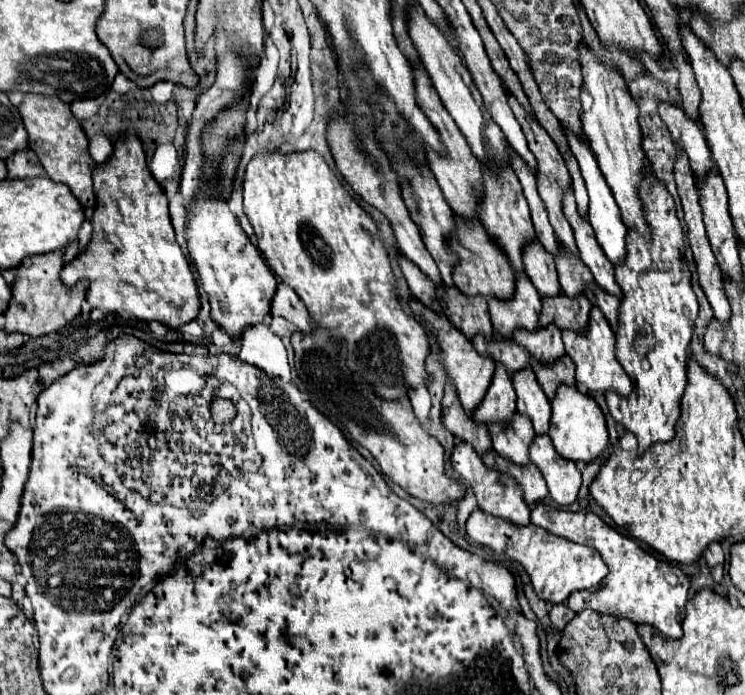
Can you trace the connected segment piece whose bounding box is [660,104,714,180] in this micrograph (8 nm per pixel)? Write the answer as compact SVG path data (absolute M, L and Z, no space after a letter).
M660 104L660 116L672 134L672 142L688 156L696 180L704 180L714 168L714 162L700 126L682 108L672 104Z

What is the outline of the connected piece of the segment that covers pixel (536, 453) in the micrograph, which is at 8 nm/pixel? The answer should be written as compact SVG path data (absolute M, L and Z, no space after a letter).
M548 434L536 436L530 450L530 460L542 472L550 498L558 506L570 506L578 498L580 490L580 472L574 462L560 458L552 446Z

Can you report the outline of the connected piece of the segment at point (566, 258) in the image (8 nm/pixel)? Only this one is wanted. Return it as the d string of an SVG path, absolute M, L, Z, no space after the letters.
M564 248L560 250L560 258L556 258L556 270L562 292L570 298L578 298L594 284L592 272L580 260L572 258Z

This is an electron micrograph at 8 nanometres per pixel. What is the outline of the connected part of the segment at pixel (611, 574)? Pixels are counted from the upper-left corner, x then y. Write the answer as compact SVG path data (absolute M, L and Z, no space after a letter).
M536 504L532 510L532 524L540 526L560 538L566 538L576 544L588 544L596 552L600 552L602 560L608 566L608 576L596 590L580 590L568 598L568 608L574 614L580 614L586 608L592 608L600 614L610 614L616 618L628 618L634 624L650 624L660 630L666 638L682 638L682 620L686 616L686 600L690 580L688 576L674 566L674 586L668 584L664 576L664 566L648 552L644 552L634 540L618 534L614 528L604 524L596 514L586 512L568 512L558 510L554 506Z

